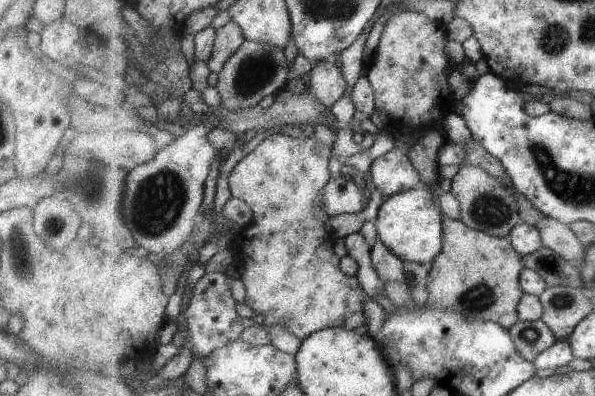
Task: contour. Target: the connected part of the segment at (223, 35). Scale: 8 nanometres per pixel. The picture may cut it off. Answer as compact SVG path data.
M230 20L224 26L217 29L211 58L207 62L209 71L219 74L222 68L227 66L238 50L247 42L242 26L234 20Z

